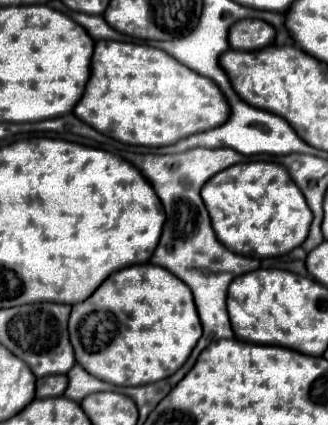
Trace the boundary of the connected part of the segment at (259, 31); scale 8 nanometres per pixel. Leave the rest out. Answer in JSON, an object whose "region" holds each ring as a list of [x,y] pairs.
{"region":[[[240,20],[230,28],[230,48],[234,50],[262,50],[276,40],[276,28],[264,20]]]}

